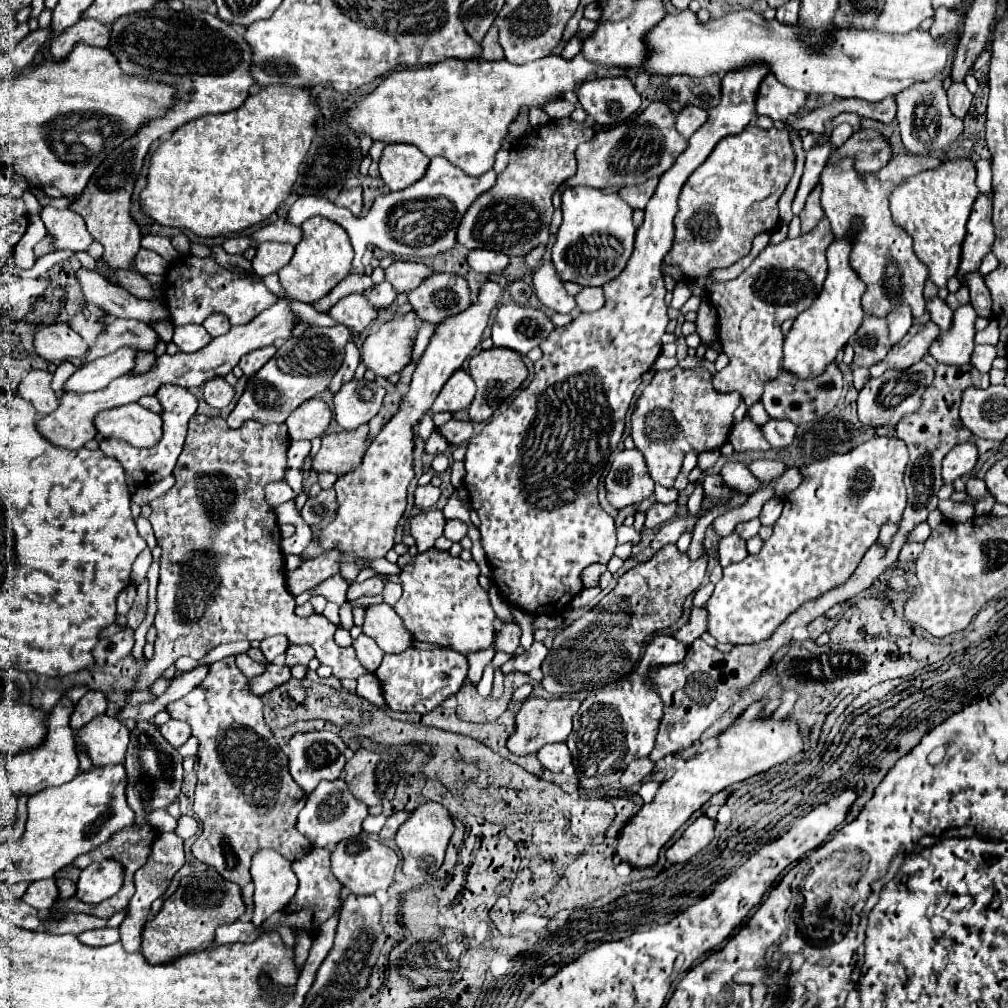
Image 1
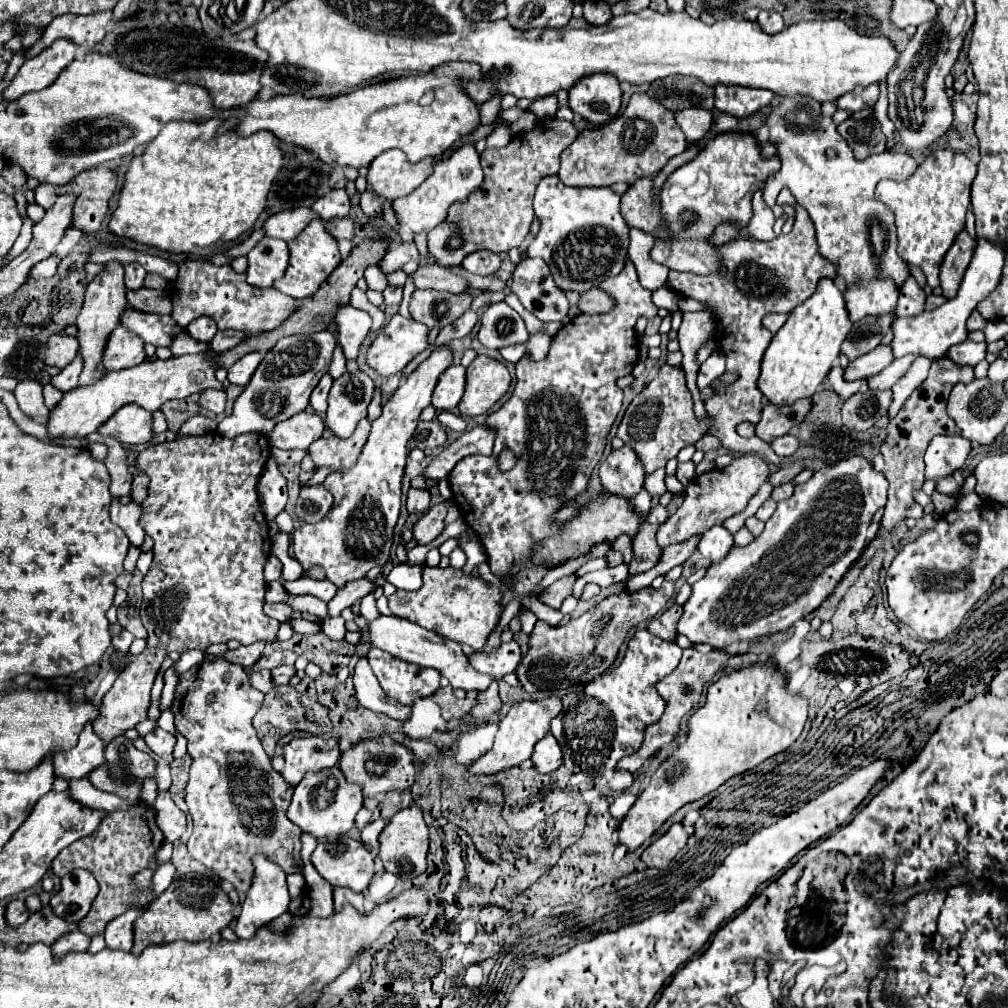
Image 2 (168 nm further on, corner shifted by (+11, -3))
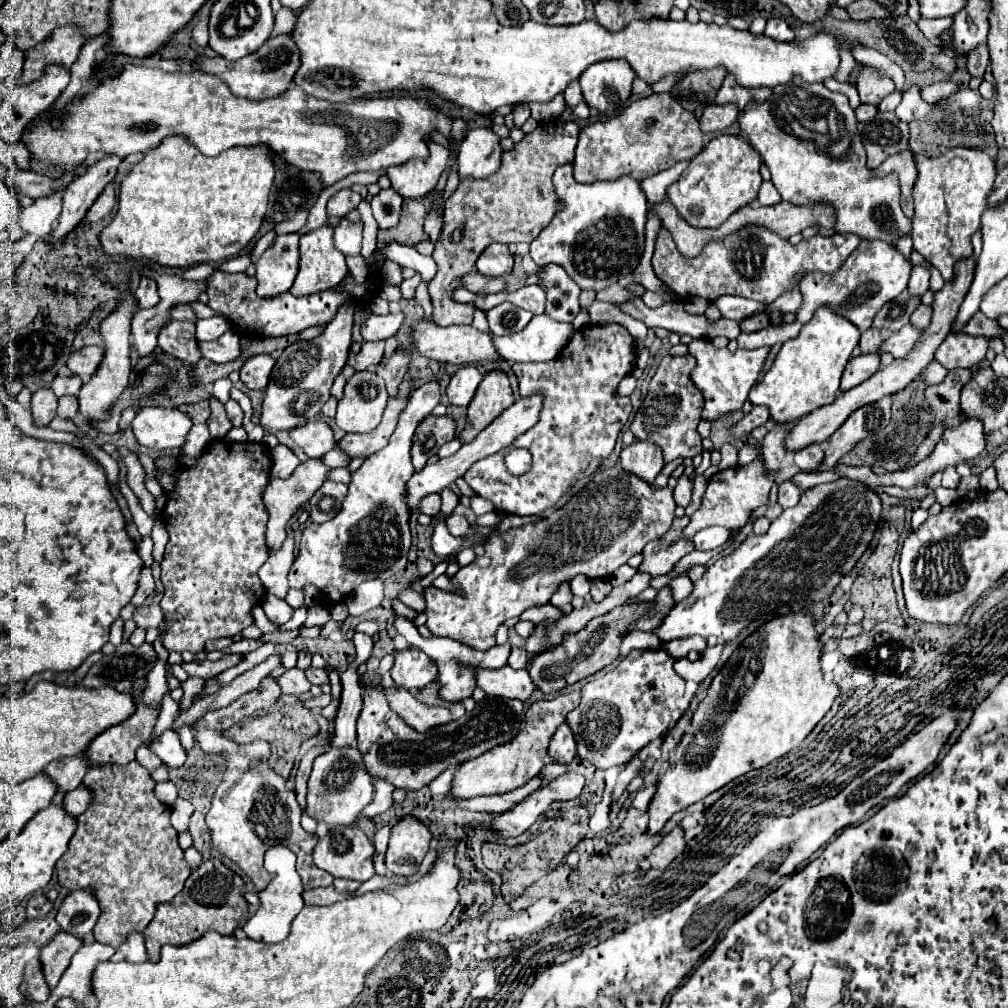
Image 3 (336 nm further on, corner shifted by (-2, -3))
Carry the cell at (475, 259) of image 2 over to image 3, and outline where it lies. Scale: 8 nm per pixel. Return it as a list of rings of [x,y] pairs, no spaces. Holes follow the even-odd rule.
[[[492,243],[490,247],[486,247],[476,261],[478,271],[488,277],[508,275],[512,271],[512,265],[514,265],[514,257],[508,245],[502,245],[502,243]]]

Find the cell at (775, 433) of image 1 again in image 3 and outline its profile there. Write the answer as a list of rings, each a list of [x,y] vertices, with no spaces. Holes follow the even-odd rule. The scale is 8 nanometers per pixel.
[[[812,443],[800,451],[794,451],[794,463],[802,471],[814,471],[822,459],[824,459],[824,451],[818,443]]]

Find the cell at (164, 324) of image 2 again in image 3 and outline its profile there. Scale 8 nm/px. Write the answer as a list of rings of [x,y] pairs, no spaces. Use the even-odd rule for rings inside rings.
[[[170,321],[162,327],[158,335],[158,345],[172,357],[196,365],[202,359],[202,355],[198,355],[198,341],[194,335],[194,327],[196,325],[190,321]]]

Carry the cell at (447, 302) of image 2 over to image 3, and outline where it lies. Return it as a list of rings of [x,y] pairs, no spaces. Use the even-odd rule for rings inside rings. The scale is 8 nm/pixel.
[[[556,119],[550,123],[542,123],[538,125],[532,133],[528,133],[520,143],[514,145],[512,151],[504,151],[502,153],[502,165],[496,171],[496,175],[490,175],[490,179],[476,179],[470,181],[466,179],[466,183],[460,183],[458,189],[454,191],[454,195],[446,201],[446,211],[444,211],[444,227],[440,233],[440,239],[436,243],[436,249],[432,253],[436,265],[438,265],[438,273],[432,279],[432,283],[428,285],[430,289],[430,299],[432,299],[432,317],[438,325],[448,327],[448,325],[470,325],[472,323],[472,315],[478,309],[474,303],[458,303],[452,299],[452,281],[468,271],[474,269],[474,263],[478,259],[478,255],[492,243],[504,243],[504,245],[512,245],[512,243],[530,243],[538,237],[538,233],[546,227],[546,223],[550,223],[550,219],[554,217],[556,211],[556,195],[554,195],[554,187],[552,187],[552,173],[566,163],[574,161],[574,149],[578,143],[578,135],[580,129],[574,121],[564,121],[564,119]]]

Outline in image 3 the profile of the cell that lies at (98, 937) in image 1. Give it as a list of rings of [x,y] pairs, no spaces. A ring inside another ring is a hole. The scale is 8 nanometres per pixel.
[[[58,933],[52,943],[48,943],[46,947],[42,947],[40,953],[40,961],[42,961],[42,969],[46,975],[46,981],[50,987],[56,987],[62,973],[66,971],[66,967],[70,965],[72,955],[84,945],[84,939],[70,935],[70,933]]]

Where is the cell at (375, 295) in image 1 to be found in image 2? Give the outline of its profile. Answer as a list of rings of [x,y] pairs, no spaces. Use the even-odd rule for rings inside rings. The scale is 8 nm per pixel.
[[[387,285],[387,289],[383,291],[383,297],[385,297],[385,305],[399,305],[401,303],[401,287]]]

